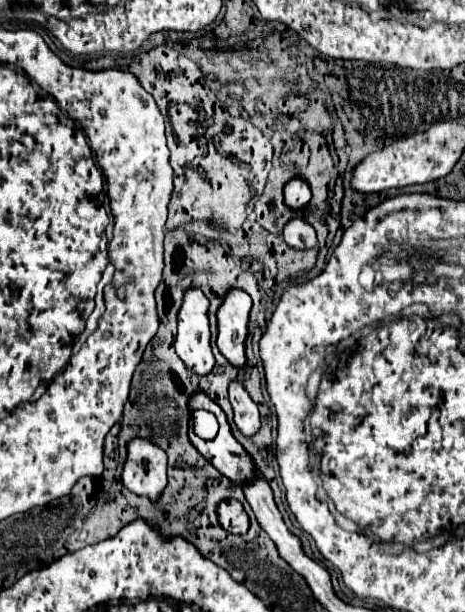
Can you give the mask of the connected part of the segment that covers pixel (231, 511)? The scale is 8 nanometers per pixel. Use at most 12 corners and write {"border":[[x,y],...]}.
{"border":[[238,500],[218,506],[218,520],[230,534],[248,532],[248,514]]}

